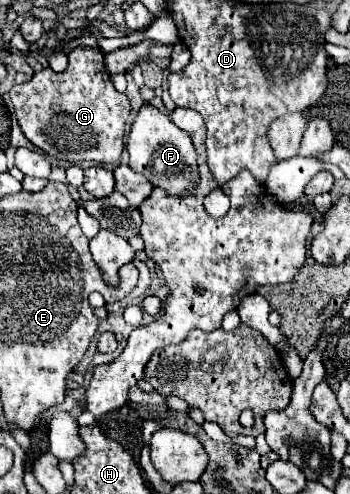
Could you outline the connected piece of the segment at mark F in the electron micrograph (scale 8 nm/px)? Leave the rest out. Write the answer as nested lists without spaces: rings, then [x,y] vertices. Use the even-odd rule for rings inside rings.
[[[143,105],[135,117],[135,123],[127,141],[129,149],[129,167],[149,179],[153,187],[161,187],[169,191],[169,195],[185,195],[197,187],[197,153],[189,133],[179,129],[165,113],[151,105]]]

